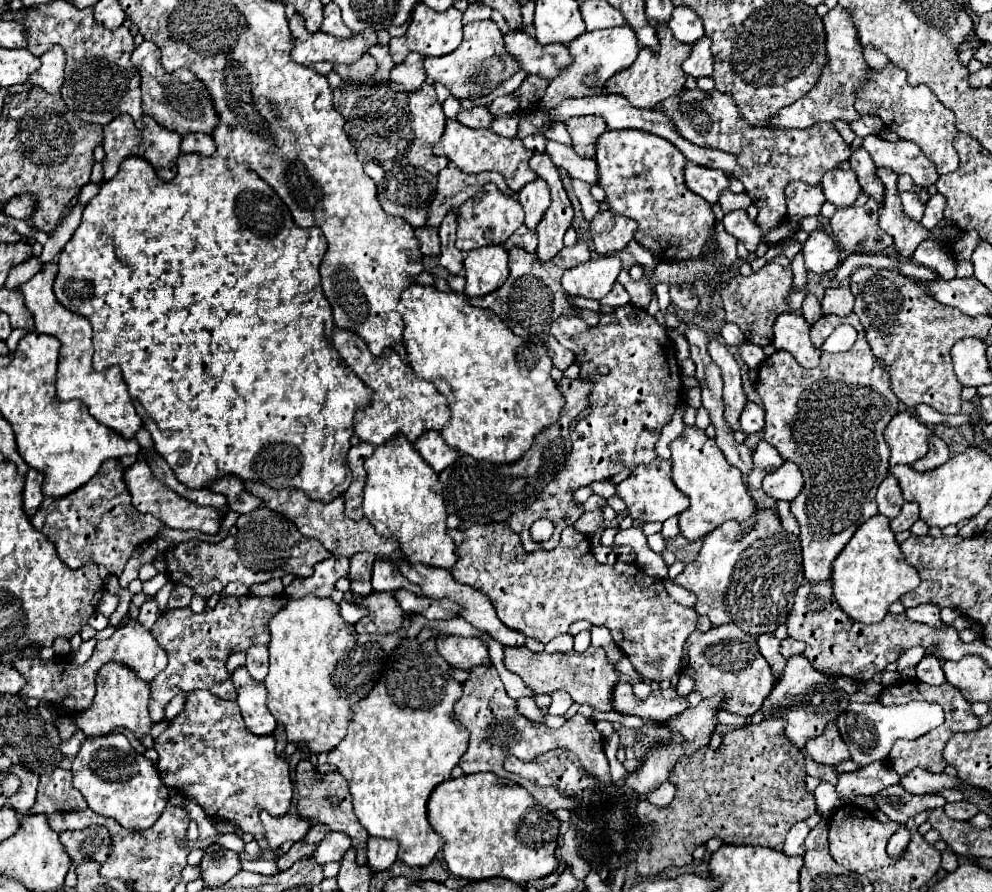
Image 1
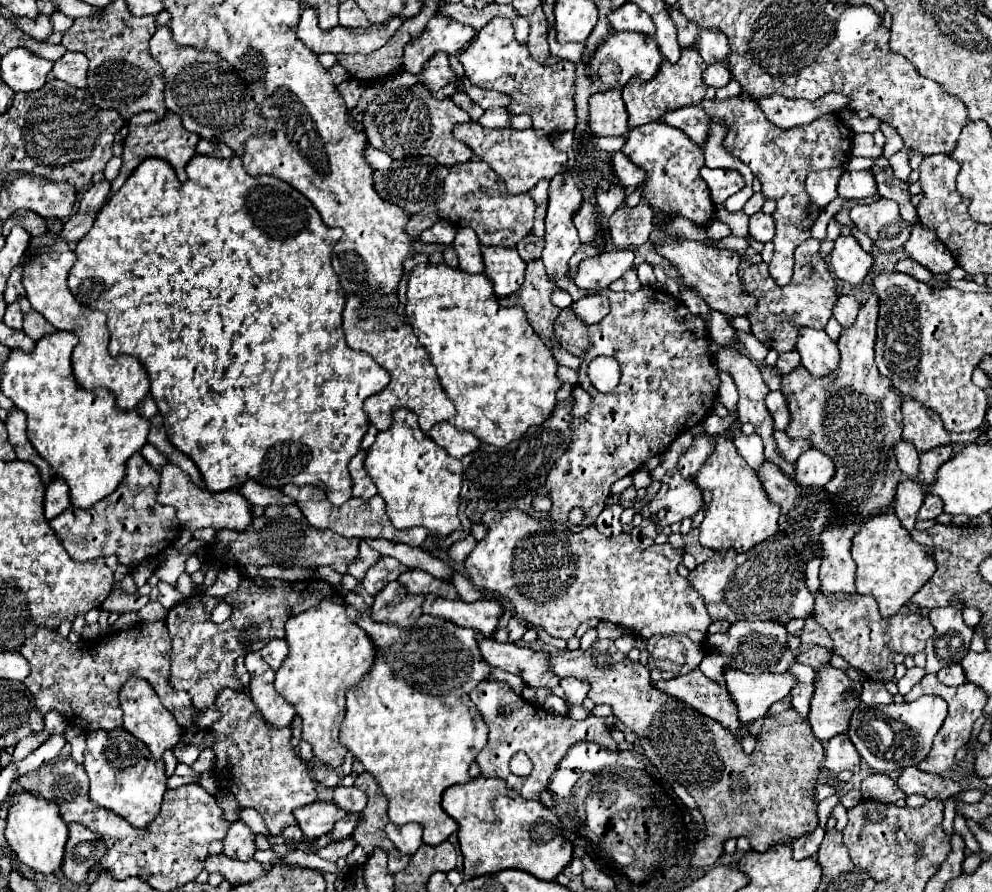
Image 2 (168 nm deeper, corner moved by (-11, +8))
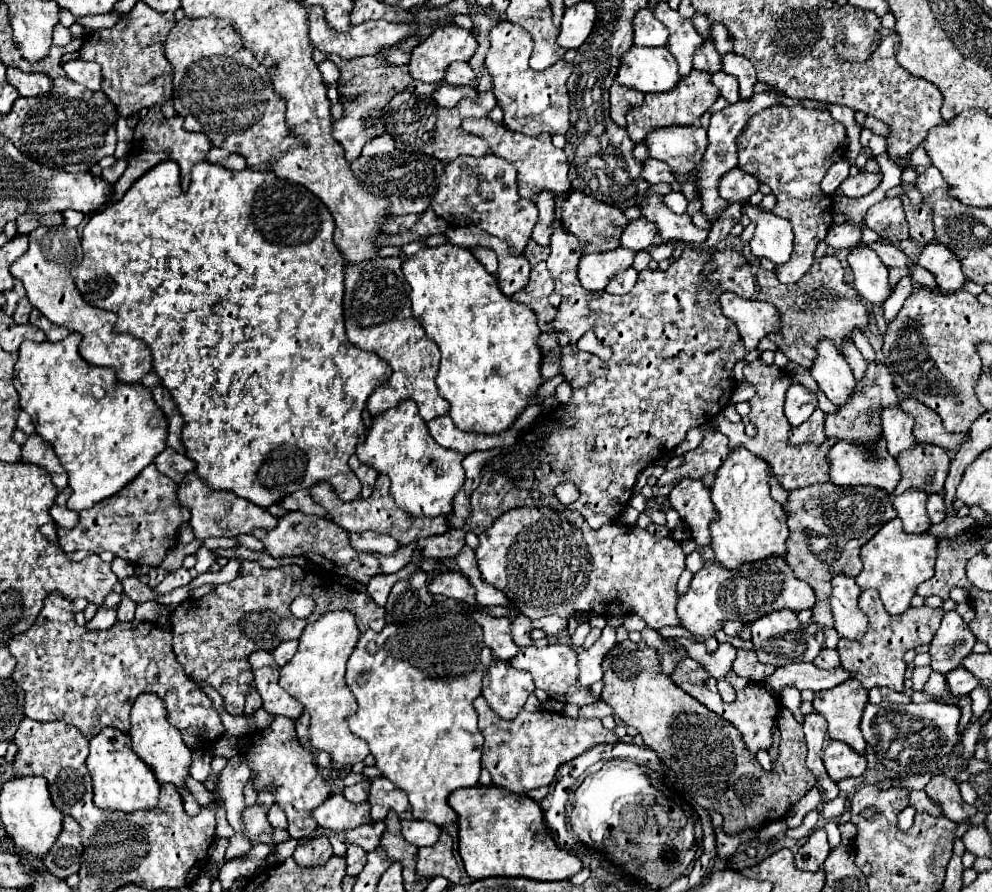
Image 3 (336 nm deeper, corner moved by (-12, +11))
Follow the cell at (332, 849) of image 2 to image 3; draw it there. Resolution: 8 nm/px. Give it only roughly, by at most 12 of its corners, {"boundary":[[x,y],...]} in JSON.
{"boundary":[[312,837],[294,851],[296,863],[322,865],[334,855],[328,837]]}

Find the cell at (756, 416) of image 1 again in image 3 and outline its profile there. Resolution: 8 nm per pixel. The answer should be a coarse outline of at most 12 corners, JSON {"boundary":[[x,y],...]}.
{"boundary":[[798,383],[786,391],[784,415],[798,427],[818,407],[816,397]]}

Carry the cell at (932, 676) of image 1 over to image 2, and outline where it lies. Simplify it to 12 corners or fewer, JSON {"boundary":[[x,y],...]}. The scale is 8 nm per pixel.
{"boundary":[[961,664],[937,672],[945,686],[967,682]]}

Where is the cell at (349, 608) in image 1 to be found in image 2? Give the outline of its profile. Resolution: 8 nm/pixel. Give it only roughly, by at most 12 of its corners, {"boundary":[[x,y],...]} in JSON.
{"boundary":[[429,614],[359,626],[371,670],[341,742],[393,824],[437,846],[487,726],[469,692],[491,666],[473,630]]}

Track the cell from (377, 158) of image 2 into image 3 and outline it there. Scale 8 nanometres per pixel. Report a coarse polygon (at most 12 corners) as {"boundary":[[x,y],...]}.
{"boundary":[[384,134],[367,142],[367,157],[395,151],[394,139]]}

